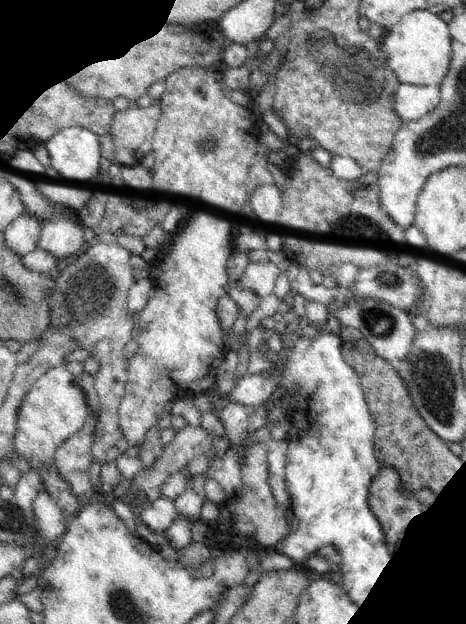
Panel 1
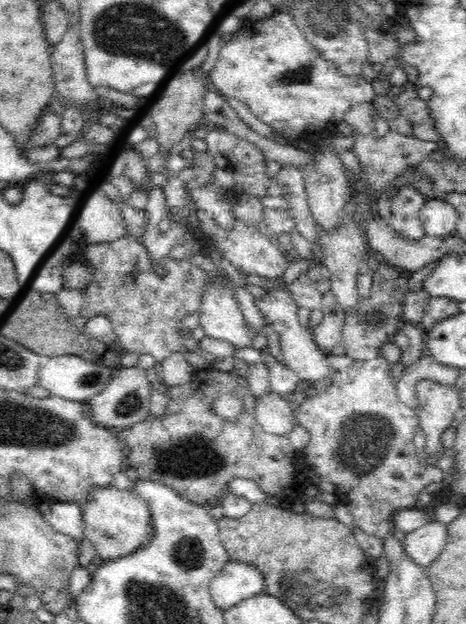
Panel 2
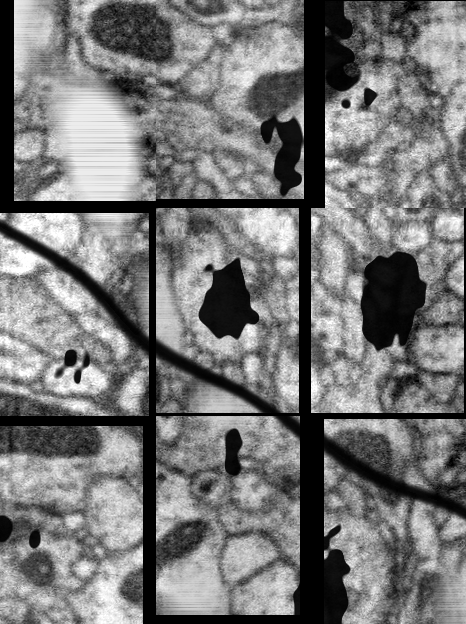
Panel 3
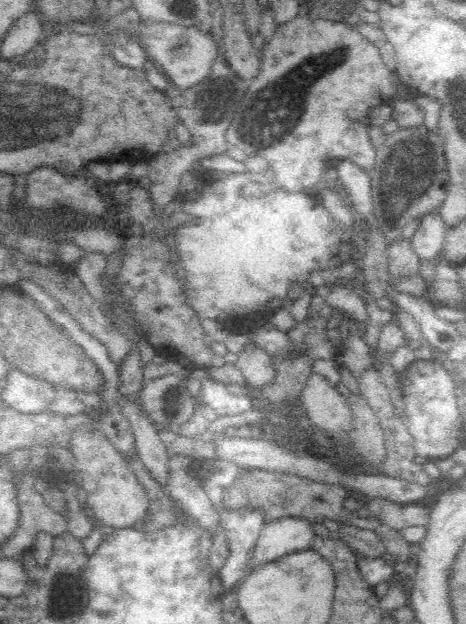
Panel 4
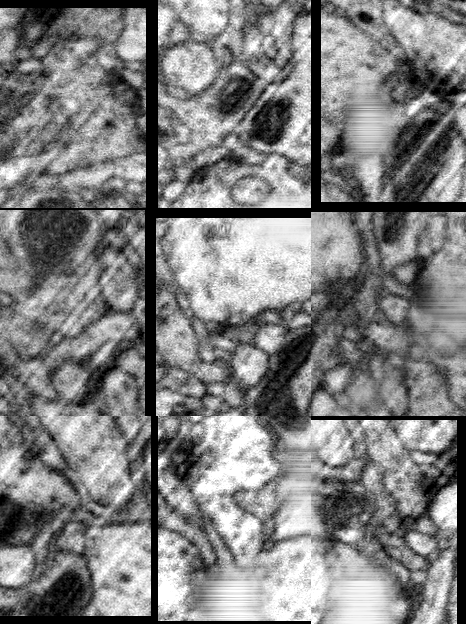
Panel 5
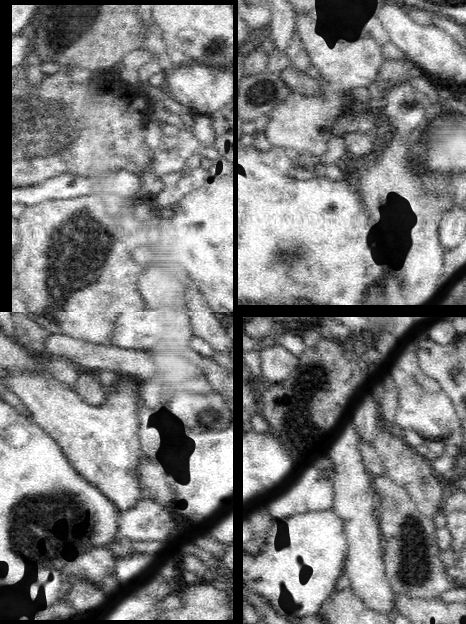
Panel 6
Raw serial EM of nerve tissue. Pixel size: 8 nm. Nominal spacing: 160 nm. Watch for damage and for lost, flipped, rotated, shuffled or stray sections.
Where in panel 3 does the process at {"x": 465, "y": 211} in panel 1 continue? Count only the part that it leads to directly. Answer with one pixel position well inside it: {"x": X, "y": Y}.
{"x": 114, "y": 512}

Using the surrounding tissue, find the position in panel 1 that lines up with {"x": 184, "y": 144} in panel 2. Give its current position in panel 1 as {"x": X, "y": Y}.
{"x": 159, "y": 444}

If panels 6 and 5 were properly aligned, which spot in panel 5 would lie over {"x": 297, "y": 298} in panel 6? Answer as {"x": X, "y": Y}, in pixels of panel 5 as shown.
{"x": 281, "y": 303}

